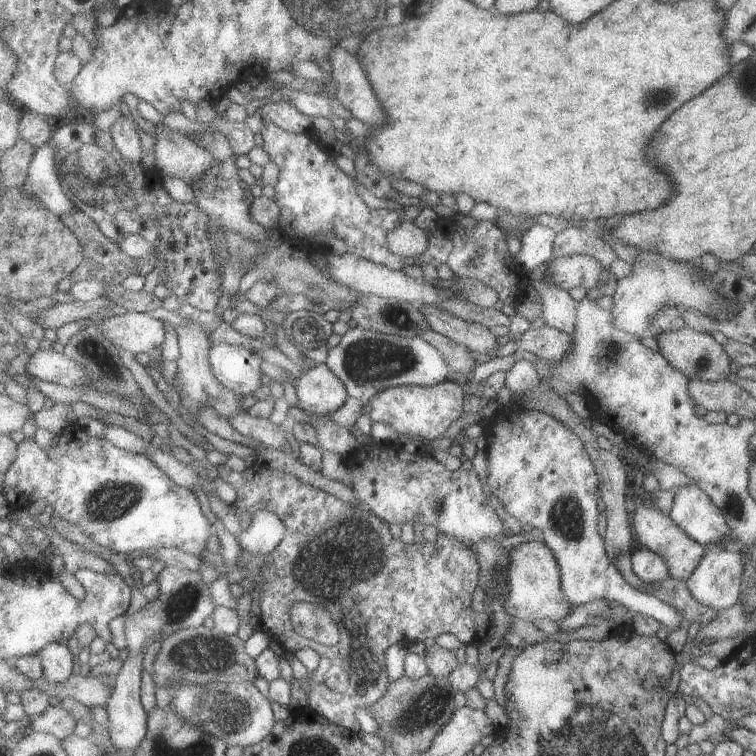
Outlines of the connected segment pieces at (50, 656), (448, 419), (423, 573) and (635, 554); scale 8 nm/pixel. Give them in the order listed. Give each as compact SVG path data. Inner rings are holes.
M66 643L49 644L49 646L45 646L44 650L41 650L40 656L45 672L44 678L49 682L61 684L78 670L73 652L69 650Z
M453 381L437 382L434 386L402 385L377 394L363 413L371 414L374 422L383 422L397 433L408 434L414 441L434 441L443 437L448 426L457 420L466 409L463 407L463 390Z
M255 462L242 472L231 470L227 464L219 464L218 480L234 487L236 499L234 504L241 512L258 512L259 510L273 512L285 522L286 536L276 550L269 556L253 556L242 551L238 567L248 568L248 577L240 584L244 593L252 593L261 582L261 570L265 566L275 568L277 580L263 592L261 598L262 617L260 625L268 631L272 639L281 645L285 652L295 653L310 647L319 652L321 664L313 680L311 677L311 704L309 708L323 714L331 723L349 728L353 733L359 733L361 726L355 718L355 710L368 710L388 693L391 676L387 670L387 650L395 644L409 645L425 638L436 638L441 634L452 634L463 645L474 642L476 634L471 610L471 596L477 587L479 564L477 558L469 550L466 543L459 539L438 533L431 542L403 543L391 534L389 524L379 519L372 511L357 508L328 494L321 488L316 488L303 482L299 476L270 468L269 464ZM298 602L313 603L331 612L341 632L341 642L333 647L313 643L306 637L296 633L292 624L292 607Z
M633 550L631 552L631 567L632 572L647 584L667 583L669 580L669 566L667 562L661 559L659 554L654 554L649 550Z

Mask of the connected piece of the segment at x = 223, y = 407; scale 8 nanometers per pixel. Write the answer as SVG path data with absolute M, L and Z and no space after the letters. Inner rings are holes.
M189 322L188 324L181 324L181 326L176 327L178 344L180 346L180 355L176 360L176 364L178 365L176 375L179 376L179 382L183 386L180 401L193 415L196 415L199 406L205 404L205 406L213 406L219 414L223 414L225 418L231 421L231 418L235 418L235 416L251 410L245 408L245 404L243 404L243 400L245 400L244 396L239 396L235 392L232 392L216 378L210 362L210 350L212 349L210 334L205 334L205 330L203 330L204 325Z

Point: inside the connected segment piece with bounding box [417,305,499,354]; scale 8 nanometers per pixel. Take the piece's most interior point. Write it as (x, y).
(476, 338)

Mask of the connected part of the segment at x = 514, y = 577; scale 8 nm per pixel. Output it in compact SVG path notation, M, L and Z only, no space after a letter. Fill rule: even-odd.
M540 539L519 544L509 552L509 560L511 560L507 570L509 592L505 600L505 612L514 618L530 623L534 620L557 621L565 618L572 607L563 594L565 590L561 590L559 566L549 546Z

